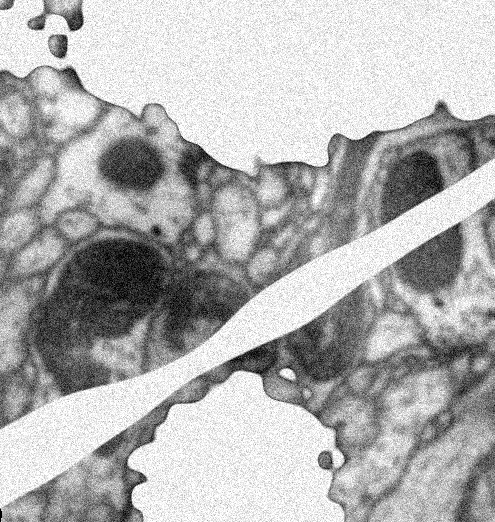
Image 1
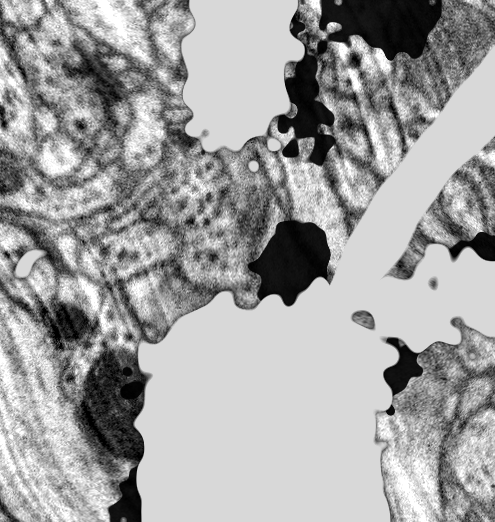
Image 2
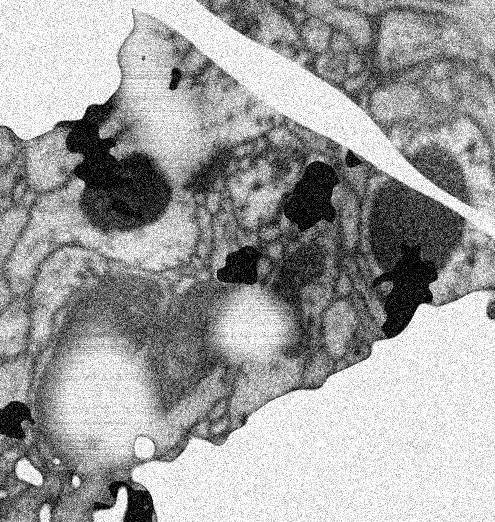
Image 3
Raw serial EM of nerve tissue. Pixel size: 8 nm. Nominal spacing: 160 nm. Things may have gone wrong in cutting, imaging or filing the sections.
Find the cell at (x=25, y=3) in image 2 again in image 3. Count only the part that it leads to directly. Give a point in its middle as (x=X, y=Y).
(x=404, y=37)

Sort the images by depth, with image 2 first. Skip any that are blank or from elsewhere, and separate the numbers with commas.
2, 1, 3

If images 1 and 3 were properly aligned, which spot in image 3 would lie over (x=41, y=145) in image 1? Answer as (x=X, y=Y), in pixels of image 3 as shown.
(x=30, y=193)

